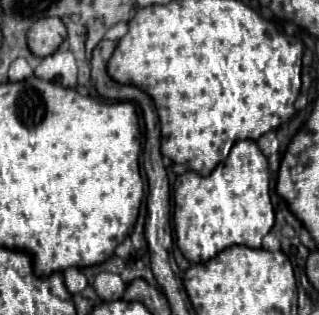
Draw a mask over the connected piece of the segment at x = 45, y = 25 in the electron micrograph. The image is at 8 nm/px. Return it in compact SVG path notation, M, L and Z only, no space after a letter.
M60 17L38 19L28 31L28 47L34 55L46 57L54 53L66 37L66 27Z

